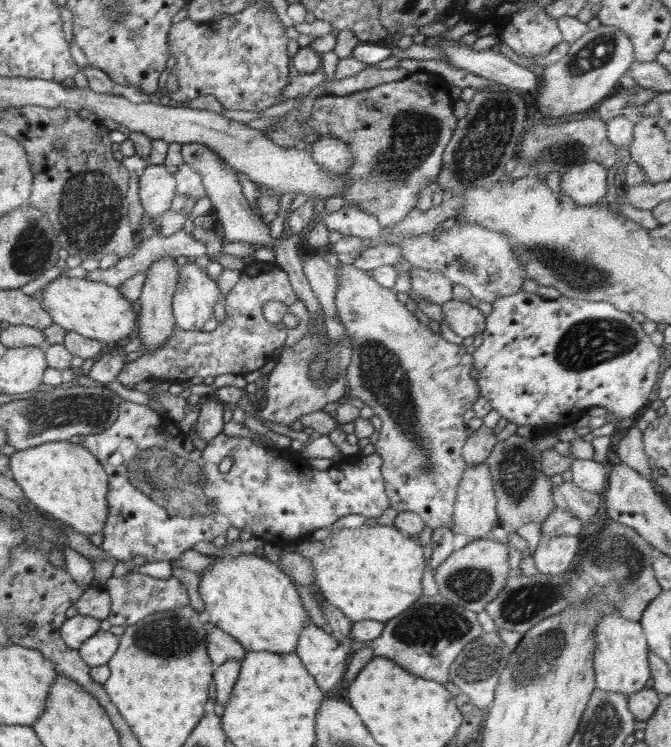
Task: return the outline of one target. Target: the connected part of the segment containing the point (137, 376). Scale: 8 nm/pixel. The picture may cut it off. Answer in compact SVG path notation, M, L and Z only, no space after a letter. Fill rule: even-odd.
M253 258L246 262L236 285L226 294L226 317L212 332L174 329L163 347L152 354L144 354L134 362L128 362L117 376L118 382L129 388L141 380L156 379L169 384L187 382L194 376L220 376L221 374L246 375L274 361L286 339L284 328L270 323L262 315L262 306L277 300L290 306L297 299L289 276L277 263L267 263Z

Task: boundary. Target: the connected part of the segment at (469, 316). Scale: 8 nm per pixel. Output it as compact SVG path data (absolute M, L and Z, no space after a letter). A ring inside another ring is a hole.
M453 298L441 305L441 309L446 324L452 329L452 332L462 338L475 336L485 329L486 317L484 313L480 312L478 307L470 305L470 303Z

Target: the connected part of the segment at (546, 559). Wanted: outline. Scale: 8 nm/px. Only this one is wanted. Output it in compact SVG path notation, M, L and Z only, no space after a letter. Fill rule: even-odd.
M542 535L533 557L538 572L548 574L548 576L556 576L556 574L571 570L576 563L579 541L579 537L576 535L562 535L552 538Z

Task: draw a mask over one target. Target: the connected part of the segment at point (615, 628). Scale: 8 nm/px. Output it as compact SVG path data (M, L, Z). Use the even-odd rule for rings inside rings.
M618 613L602 616L596 626L596 646L593 654L596 688L602 692L624 694L627 698L645 689L651 677L649 652L644 629L639 622L627 620Z

